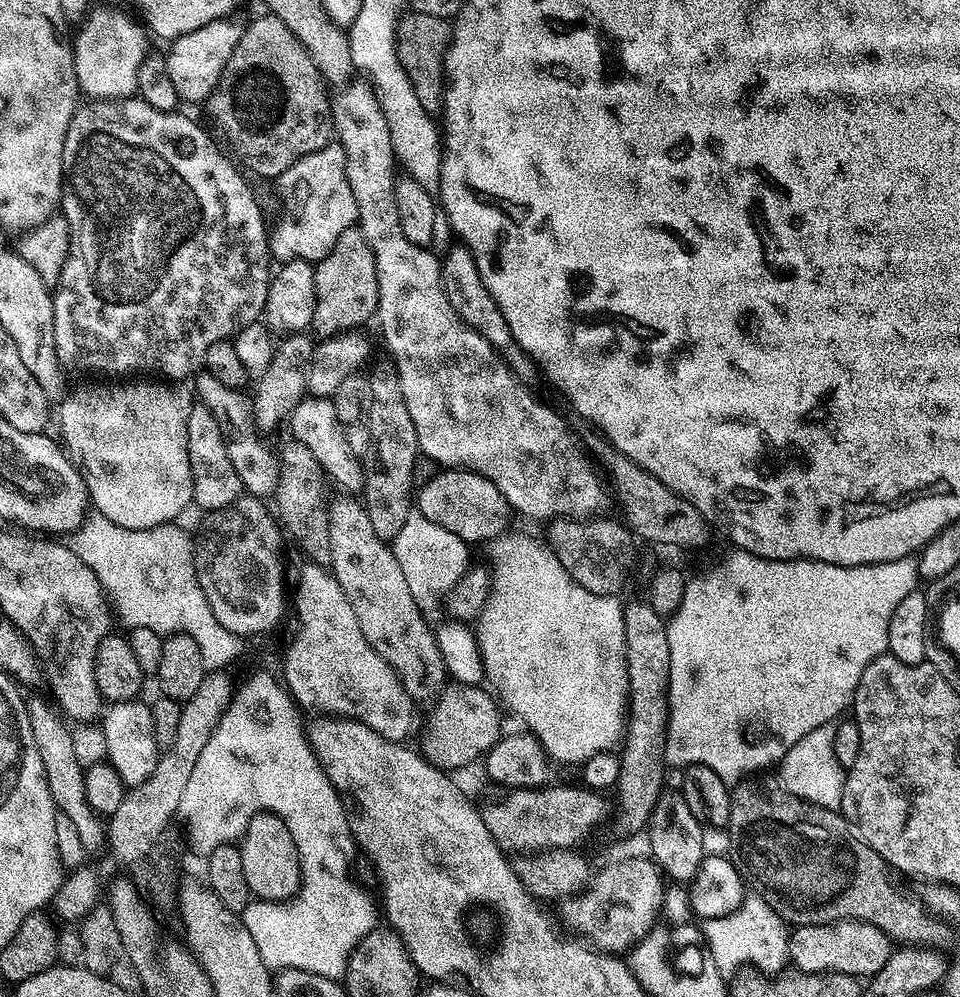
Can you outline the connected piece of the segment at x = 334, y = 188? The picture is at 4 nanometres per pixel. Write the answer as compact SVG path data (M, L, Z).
M333 142L314 154L306 154L278 177L280 184L280 222L270 236L270 252L277 261L310 260L326 258L334 250L334 242L345 230L358 221L358 202L354 202L354 190L346 178L346 154L339 142Z

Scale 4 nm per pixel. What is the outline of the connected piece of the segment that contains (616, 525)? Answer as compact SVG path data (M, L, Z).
M556 518L547 525L546 543L562 562L566 574L594 594L616 596L624 588L636 564L636 544L631 532L619 519Z

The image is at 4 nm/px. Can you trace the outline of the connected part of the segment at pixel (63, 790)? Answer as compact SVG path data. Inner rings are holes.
M40 696L27 701L30 730L34 730L34 746L38 746L38 758L42 758L42 770L46 774L46 786L50 786L50 798L56 804L59 815L74 822L84 849L103 849L106 844L106 824L96 812L90 810L86 802L85 765L80 764L80 756L76 753L76 740L68 729L69 721L49 704Z

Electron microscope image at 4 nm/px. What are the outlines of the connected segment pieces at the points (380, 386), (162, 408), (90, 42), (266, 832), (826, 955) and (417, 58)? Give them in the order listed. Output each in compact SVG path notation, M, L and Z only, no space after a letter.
M391 368L371 373L371 408L368 411L368 429L371 442L368 453L362 458L364 482L362 503L378 536L390 542L402 530L402 525L412 511L414 502L413 466L420 455L417 434L410 410L402 395L400 380Z
M176 382L156 383L160 384L92 384L89 388L78 389L77 392L69 391L58 404L61 436L59 436L59 439L62 441L72 463L79 468L81 476L84 477L91 507L110 522L114 522L118 526L126 526L130 530L146 530L154 526L179 521L181 519L179 516L187 510L188 504L190 508L193 503L190 454L186 450L186 418L190 418L190 410L194 403L194 392L191 387L181 386Z
M93 7L83 17L84 25L74 36L76 77L81 93L93 101L126 101L137 95L138 70L149 55L149 33L143 23L131 20L120 8Z
M272 813L249 815L238 847L242 854L242 870L246 873L246 886L255 899L290 900L299 892L300 859L294 838L290 838L290 830L286 830L284 820Z
M843 920L822 926L796 926L788 933L788 958L797 972L822 974L837 972L857 978L870 978L892 957L892 940L878 926L857 920Z
M413 11L411 15L407 15L398 26L396 44L400 65L406 70L414 86L414 94L418 94L418 102L422 102L422 110L436 118L444 111L444 60L452 42L453 25L448 20L425 12Z

